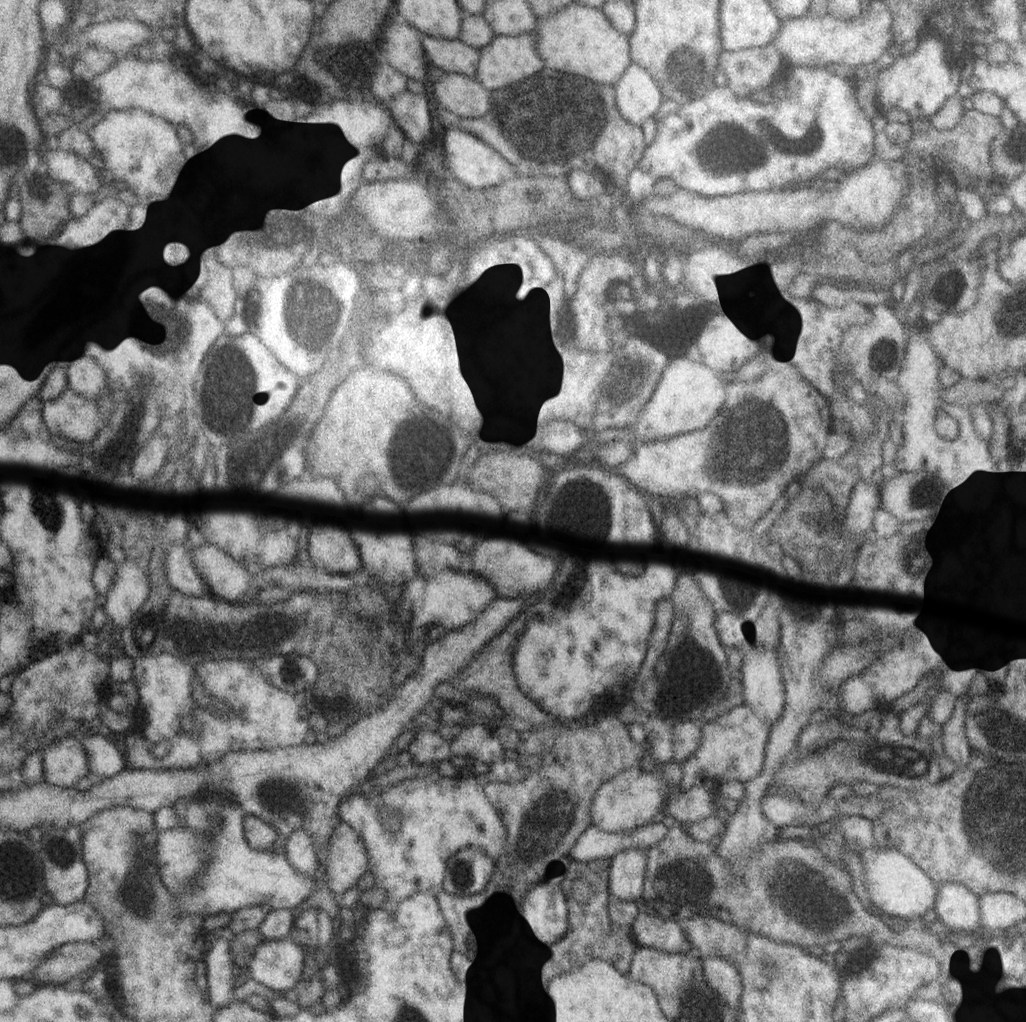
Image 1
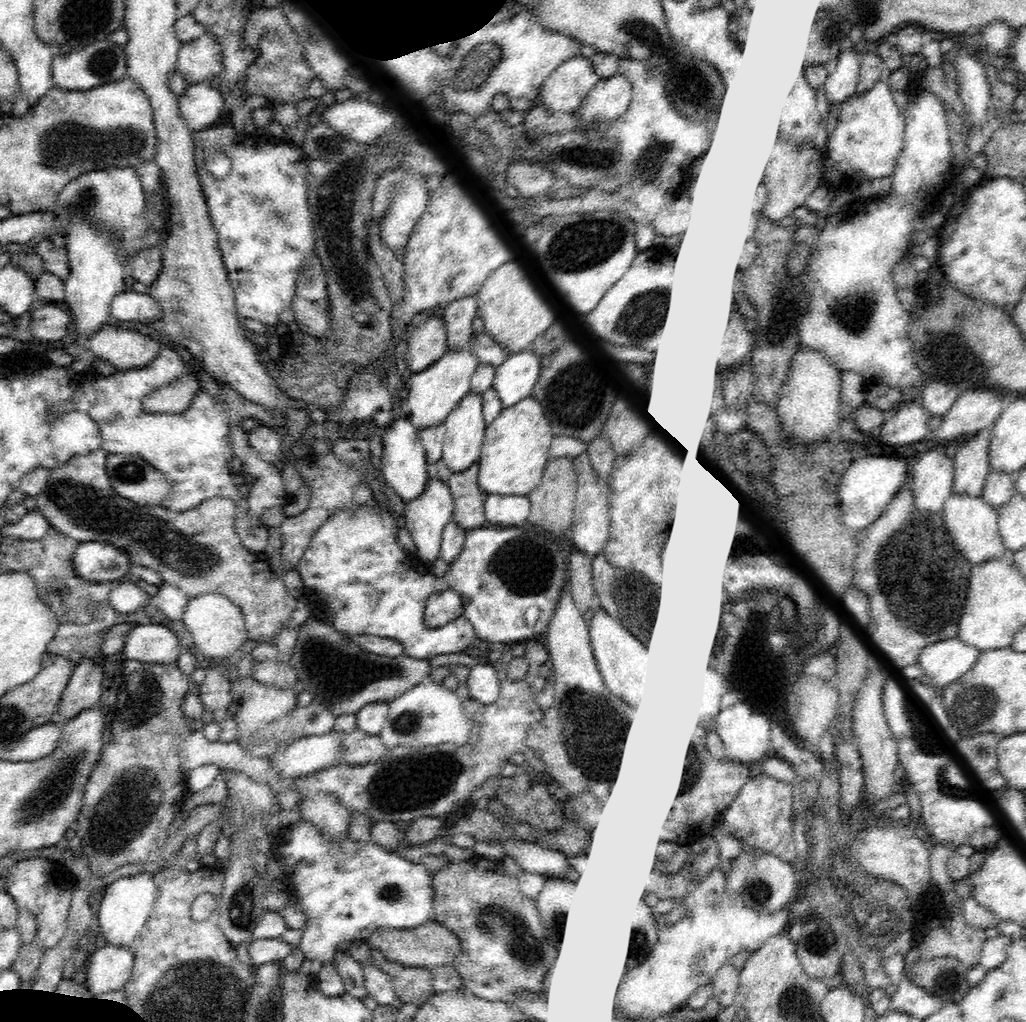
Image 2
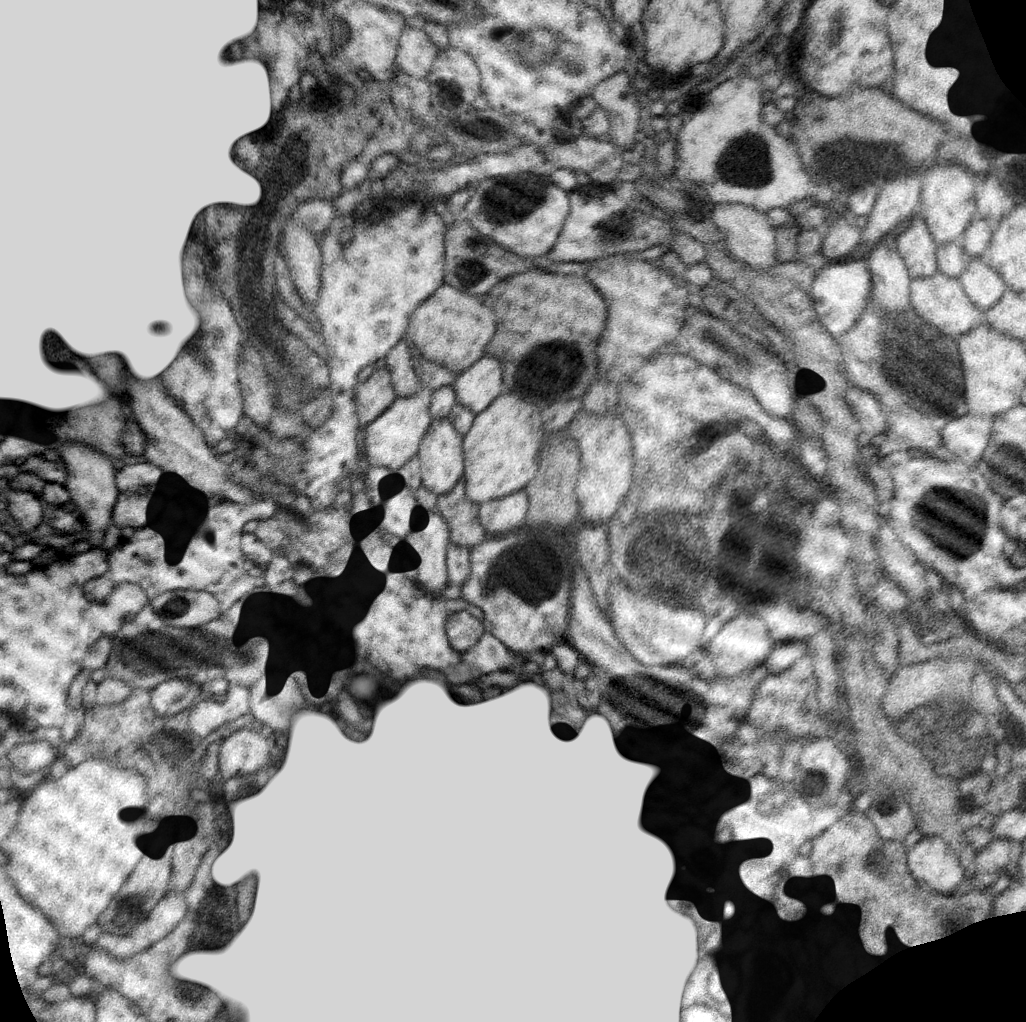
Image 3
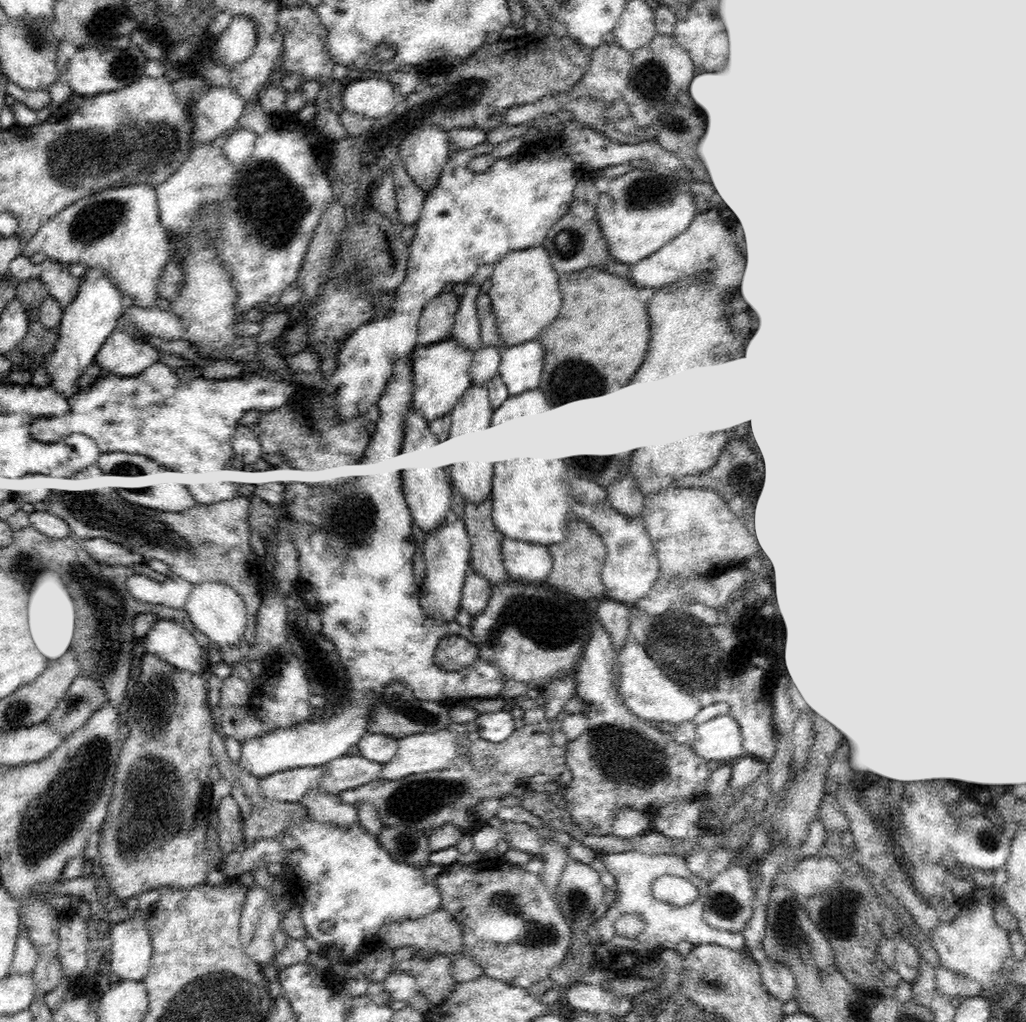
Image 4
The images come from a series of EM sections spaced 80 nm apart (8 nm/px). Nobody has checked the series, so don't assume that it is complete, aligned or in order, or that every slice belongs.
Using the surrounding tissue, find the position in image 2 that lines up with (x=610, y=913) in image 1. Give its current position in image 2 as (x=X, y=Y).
(x=104, y=629)

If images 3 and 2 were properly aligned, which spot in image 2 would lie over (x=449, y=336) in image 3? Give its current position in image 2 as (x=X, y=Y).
(x=513, y=311)

